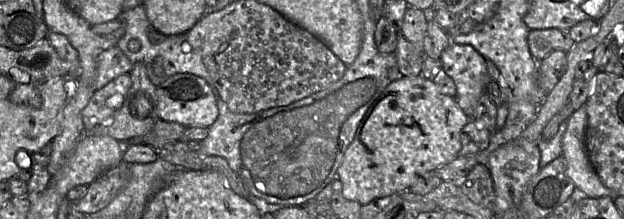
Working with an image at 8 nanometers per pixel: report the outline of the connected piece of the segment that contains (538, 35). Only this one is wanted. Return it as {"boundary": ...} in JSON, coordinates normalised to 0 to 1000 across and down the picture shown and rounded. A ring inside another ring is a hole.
{"boundary":[[[893,128],[849,137],[845,192],[856,269],[865,283],[889,228],[910,242],[921,196],[912,137]]]}

